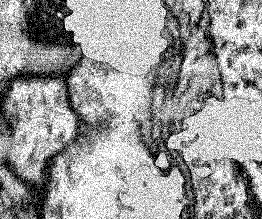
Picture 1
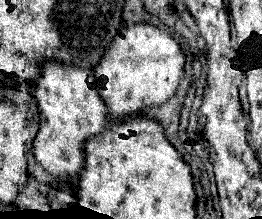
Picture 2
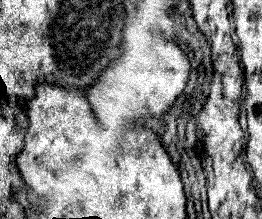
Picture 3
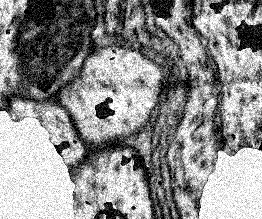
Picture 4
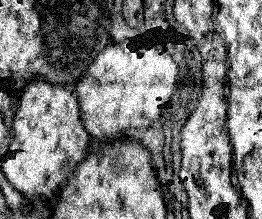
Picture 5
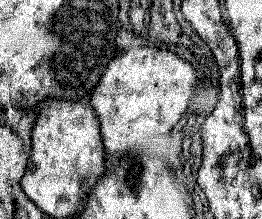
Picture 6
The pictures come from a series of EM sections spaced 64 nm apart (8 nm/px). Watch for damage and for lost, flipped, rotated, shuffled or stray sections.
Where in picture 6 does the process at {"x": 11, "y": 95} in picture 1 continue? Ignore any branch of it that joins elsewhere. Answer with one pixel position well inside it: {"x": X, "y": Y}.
{"x": 67, "y": 158}

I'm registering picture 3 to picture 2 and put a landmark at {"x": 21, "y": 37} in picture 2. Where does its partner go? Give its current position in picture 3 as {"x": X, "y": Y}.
{"x": 14, "y": 49}

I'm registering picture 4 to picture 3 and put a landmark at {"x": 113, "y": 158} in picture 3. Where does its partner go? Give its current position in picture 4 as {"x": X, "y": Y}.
{"x": 92, "y": 173}

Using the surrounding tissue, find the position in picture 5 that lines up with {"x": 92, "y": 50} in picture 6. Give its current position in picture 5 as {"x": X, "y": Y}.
{"x": 86, "y": 40}

